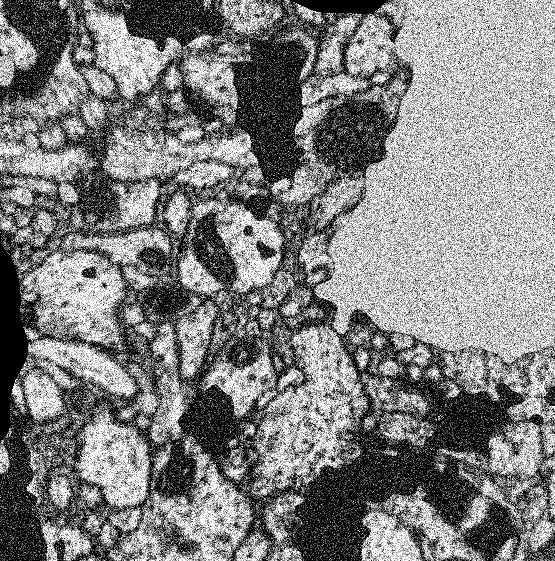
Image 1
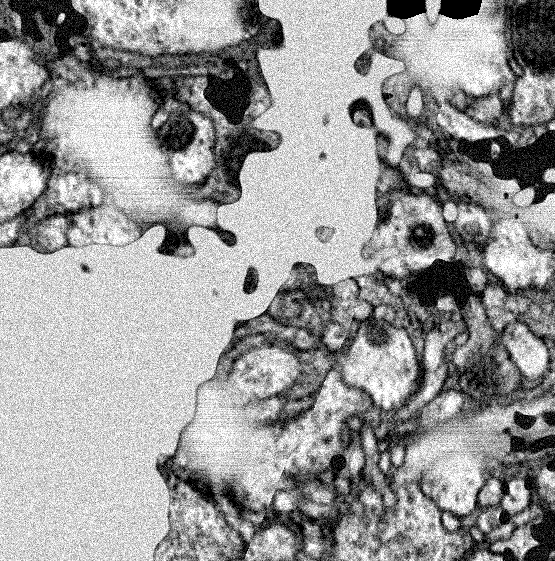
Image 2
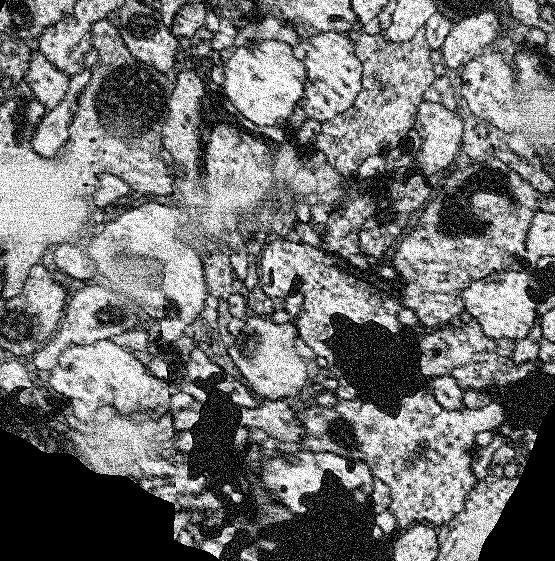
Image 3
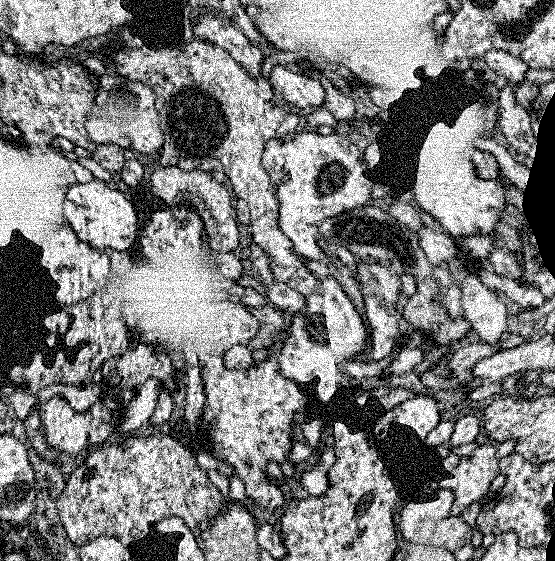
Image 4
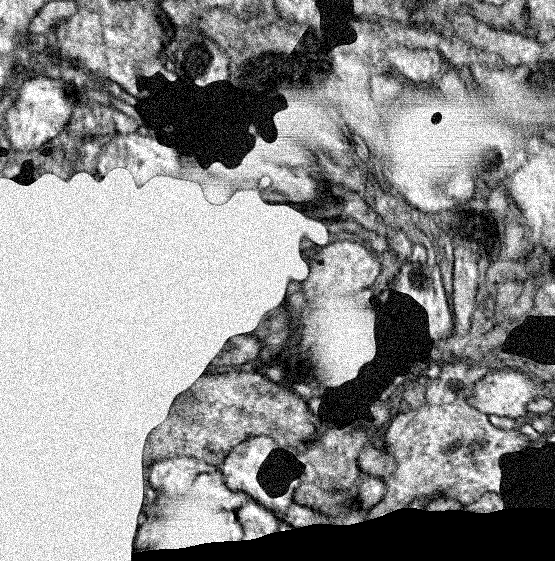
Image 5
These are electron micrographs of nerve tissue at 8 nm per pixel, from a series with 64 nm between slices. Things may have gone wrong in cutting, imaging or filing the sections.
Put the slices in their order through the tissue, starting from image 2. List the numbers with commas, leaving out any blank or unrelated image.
2, 4, 5, 3, 1

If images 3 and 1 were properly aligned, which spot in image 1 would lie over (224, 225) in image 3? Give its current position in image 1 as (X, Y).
(317, 269)

